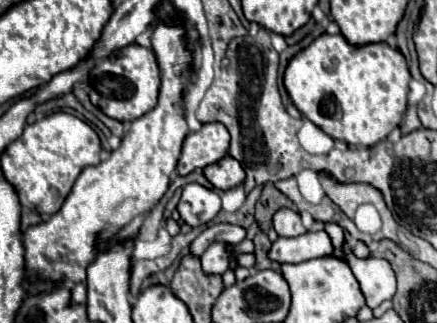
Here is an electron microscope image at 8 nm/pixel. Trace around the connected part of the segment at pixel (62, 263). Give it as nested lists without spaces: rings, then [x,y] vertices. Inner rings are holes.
[[[155,21],[151,43],[157,63],[163,71],[159,103],[153,111],[131,123],[119,149],[111,151],[107,161],[83,169],[59,213],[51,215],[49,221],[29,227],[23,233],[25,269],[29,271],[29,279],[43,277],[53,283],[61,279],[69,279],[73,283],[85,281],[85,271],[97,257],[99,249],[115,237],[122,239],[125,233],[135,239],[136,233],[132,235],[132,232],[139,230],[146,215],[155,209],[165,195],[169,187],[169,175],[177,167],[181,145],[187,135],[181,93],[191,75],[189,65],[193,59],[183,47],[183,27],[169,27],[161,21]]]

